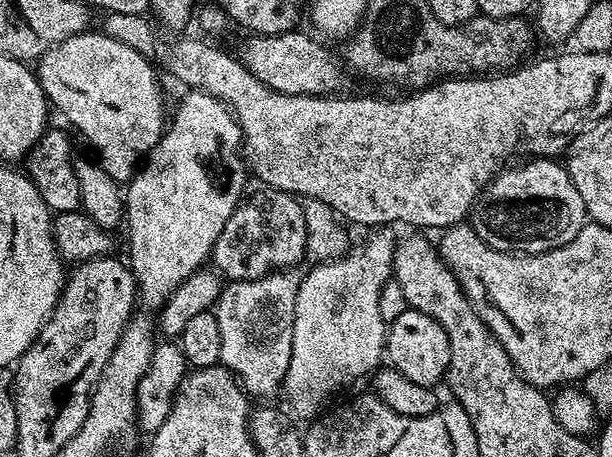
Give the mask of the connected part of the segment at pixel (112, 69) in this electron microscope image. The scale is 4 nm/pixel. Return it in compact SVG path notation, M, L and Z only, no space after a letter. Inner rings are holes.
M104 32L76 34L55 44L36 63L35 73L52 109L57 110L93 145L96 161L119 184L128 183L137 173L142 161L155 148L167 125L167 110L161 99L158 71L149 59L135 48L119 44Z

